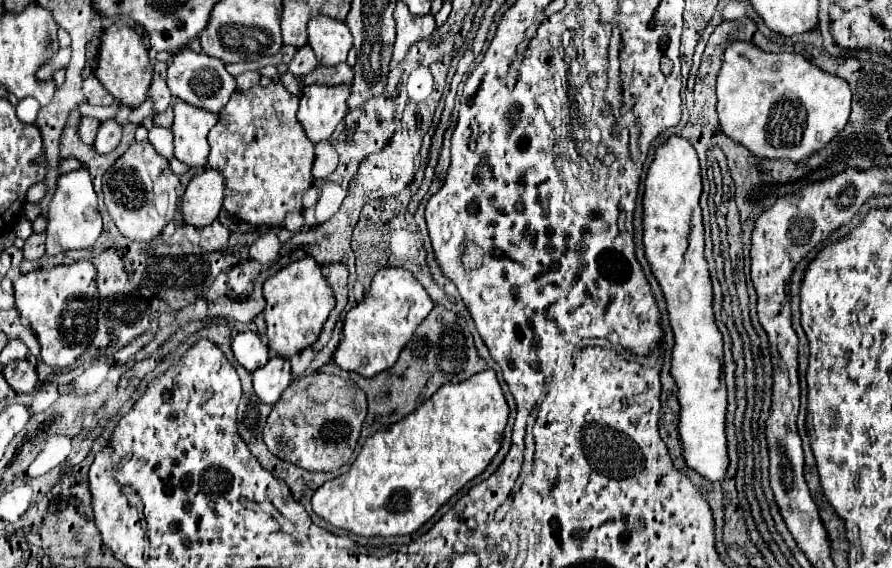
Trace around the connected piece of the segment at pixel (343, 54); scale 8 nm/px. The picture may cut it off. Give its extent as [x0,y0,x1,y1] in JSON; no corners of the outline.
[309,16,353,66]

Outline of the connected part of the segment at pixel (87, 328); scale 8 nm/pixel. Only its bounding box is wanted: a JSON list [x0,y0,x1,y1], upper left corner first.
[15,262,99,366]

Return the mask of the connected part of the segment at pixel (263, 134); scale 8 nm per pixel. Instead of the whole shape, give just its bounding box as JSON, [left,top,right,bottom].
[209,82,315,228]

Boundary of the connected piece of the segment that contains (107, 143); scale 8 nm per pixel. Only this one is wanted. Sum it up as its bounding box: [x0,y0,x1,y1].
[93,120,121,154]

